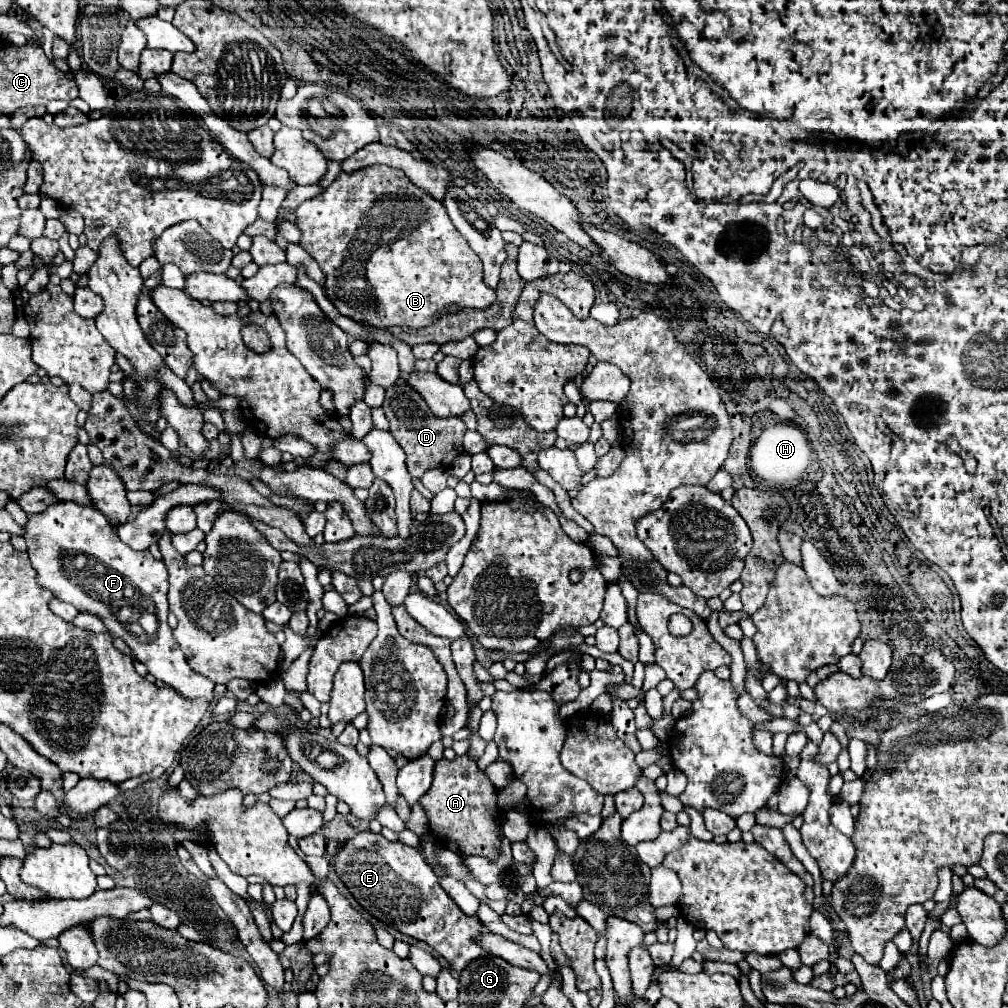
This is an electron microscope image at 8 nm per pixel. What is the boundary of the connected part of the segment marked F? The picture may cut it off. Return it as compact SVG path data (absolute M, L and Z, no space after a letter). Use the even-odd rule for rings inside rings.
M62 501L50 505L44 513L28 515L24 539L40 587L52 591L60 601L74 605L80 613L100 617L110 635L122 637L136 659L148 665L148 671L156 679L172 685L182 697L214 701L214 683L190 669L182 649L172 639L172 629L166 623L168 571L148 549L130 549L118 539L116 529L102 511L72 501ZM144 617L152 619L144 623Z

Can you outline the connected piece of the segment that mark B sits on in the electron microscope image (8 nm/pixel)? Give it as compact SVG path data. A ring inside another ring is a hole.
M378 165L354 173L340 173L320 195L302 201L294 215L294 223L302 231L302 249L316 259L326 275L326 295L342 315L358 323L376 329L392 325L420 329L428 327L440 315L462 307L482 309L496 301L496 291L490 291L482 279L482 261L456 231L444 205L420 187L414 187L414 183L410 183L398 169Z

